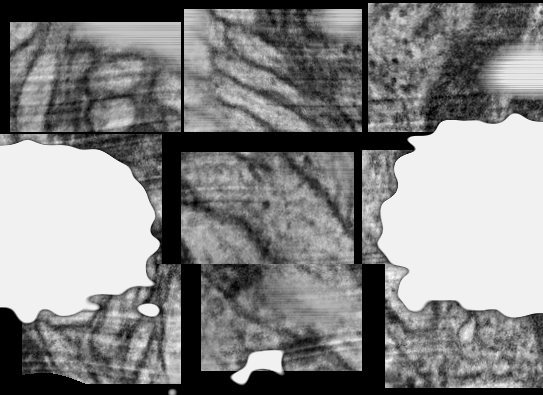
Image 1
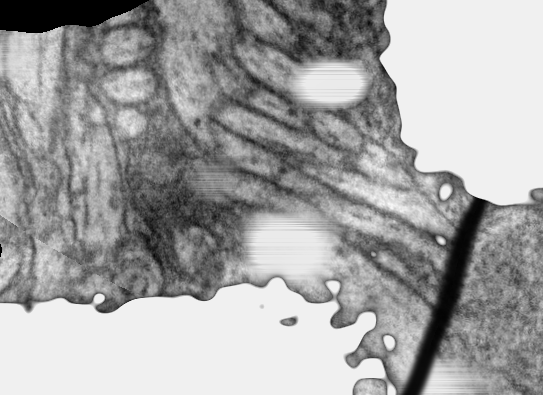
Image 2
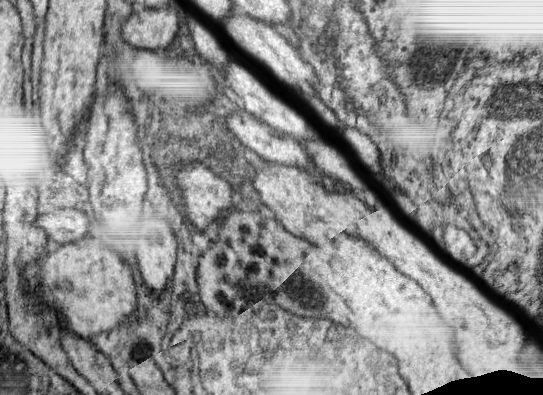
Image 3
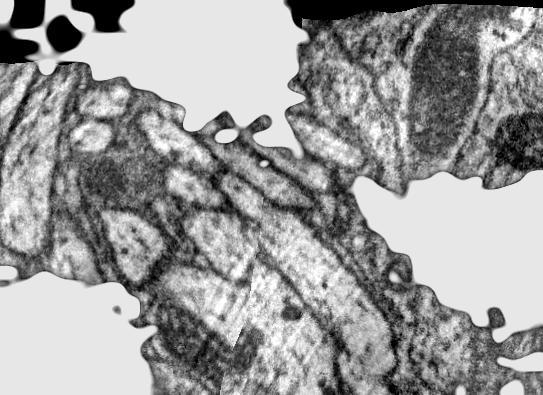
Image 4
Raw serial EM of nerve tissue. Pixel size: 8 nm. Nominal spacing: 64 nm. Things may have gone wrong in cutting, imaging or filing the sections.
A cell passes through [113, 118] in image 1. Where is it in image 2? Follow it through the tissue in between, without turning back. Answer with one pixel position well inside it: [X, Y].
[131, 124]

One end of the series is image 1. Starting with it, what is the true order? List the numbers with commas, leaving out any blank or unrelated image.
1, 4, 3, 2

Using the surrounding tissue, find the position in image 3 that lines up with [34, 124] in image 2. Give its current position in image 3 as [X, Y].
[59, 78]

